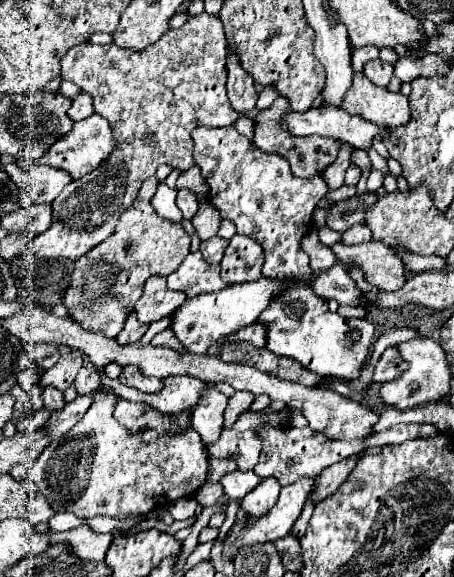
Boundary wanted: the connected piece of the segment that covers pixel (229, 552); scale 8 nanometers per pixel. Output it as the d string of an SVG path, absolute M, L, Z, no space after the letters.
M305 478L305 480L297 480L297 482L291 484L291 486L281 488L279 502L277 502L265 516L261 516L261 518L247 516L245 522L243 522L243 526L241 526L241 530L235 534L235 538L233 538L233 532L231 532L231 530L227 532L227 536L225 536L225 540L223 540L223 556L227 556L229 560L235 560L235 556L239 554L241 548L247 548L247 546L257 544L257 542L261 542L261 544L273 542L275 538L281 538L281 536L289 534L293 522L297 520L297 516L301 514L301 510L303 510L303 506L305 506L307 496L309 496L311 490L313 490L313 484L315 484L315 482L313 482L311 478L309 478L309 480Z

